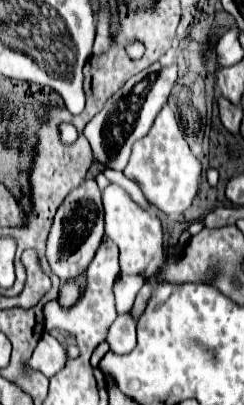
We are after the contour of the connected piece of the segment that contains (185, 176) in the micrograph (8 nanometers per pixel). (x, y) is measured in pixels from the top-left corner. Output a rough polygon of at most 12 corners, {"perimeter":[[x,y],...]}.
{"perimeter":[[167,105],[123,175],[165,215],[191,207],[201,163]]}

